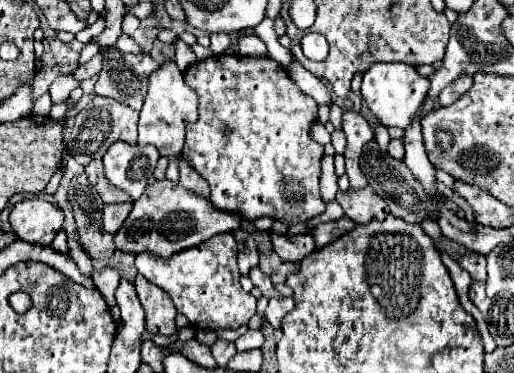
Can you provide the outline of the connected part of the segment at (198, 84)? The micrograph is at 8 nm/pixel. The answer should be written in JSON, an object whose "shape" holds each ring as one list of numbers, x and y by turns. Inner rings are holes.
{"shape":[[220,54,220,56,210,56,206,60,200,60,200,62,192,64,190,68,186,68,184,80,198,94,198,114,200,114,200,118,198,118,196,124,192,124,192,132,186,132,186,144,184,144,184,150,182,150,182,158,210,184,210,190,212,190,210,192,210,202,218,210,240,214,244,220,250,220,250,222,254,222,262,216,270,216,270,218,280,220,288,226,298,224,298,222,308,222,308,220,312,220,314,216,318,216,326,210,326,204,324,204,324,200,320,196,320,188,318,188,320,160,324,156,324,148,310,138,310,126,318,118,318,106,310,96,306,96,304,92,298,90,298,86,292,82,292,78,286,74,286,70,278,62,274,62,272,58,244,58,244,56],[224,128,230,128,230,134,224,134]]}

